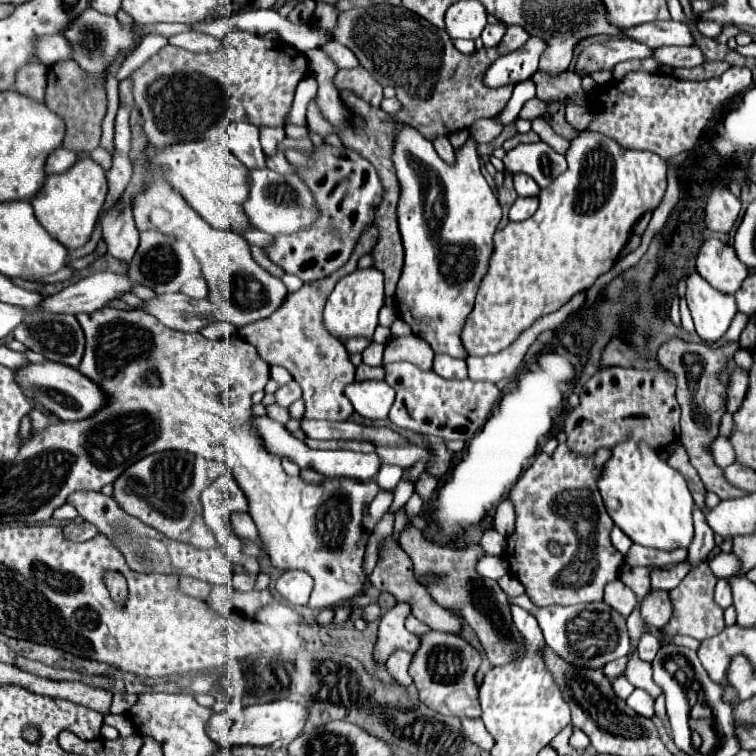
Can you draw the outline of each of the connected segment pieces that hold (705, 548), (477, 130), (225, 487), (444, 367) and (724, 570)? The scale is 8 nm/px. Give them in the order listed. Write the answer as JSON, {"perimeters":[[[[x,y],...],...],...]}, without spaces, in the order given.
{"perimeters":[[[[696,507],[694,509],[694,539],[688,547],[688,563],[692,569],[696,569],[696,565],[700,565],[702,561],[706,561],[708,553],[714,549],[714,533],[712,529],[706,525],[704,521],[704,513]]],[[[494,117],[492,119],[480,119],[480,121],[472,123],[472,127],[468,129],[468,135],[472,137],[472,141],[476,141],[478,145],[482,145],[482,143],[490,143],[494,137],[498,137],[502,129],[504,127],[498,125],[494,121]]],[[[230,471],[220,475],[212,485],[208,485],[202,495],[202,517],[208,529],[214,533],[218,543],[232,533],[232,513],[248,513],[248,499],[238,487]]],[[[438,353],[434,357],[434,365],[432,369],[444,377],[444,379],[466,379],[468,371],[466,371],[466,361],[464,359],[452,359],[448,355]]],[[[718,553],[712,561],[710,561],[710,569],[712,573],[722,579],[722,577],[730,577],[740,573],[740,559],[734,553]]]]}

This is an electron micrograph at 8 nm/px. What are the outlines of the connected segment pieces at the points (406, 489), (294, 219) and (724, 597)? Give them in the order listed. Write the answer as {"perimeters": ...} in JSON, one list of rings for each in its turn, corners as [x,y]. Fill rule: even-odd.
{"perimeters":[[[[402,479],[402,481],[398,483],[396,493],[394,493],[394,501],[392,501],[392,505],[390,505],[390,513],[396,515],[396,513],[404,507],[404,503],[410,499],[410,495],[412,495],[412,485],[410,485],[406,479]]],[[[248,169],[248,201],[244,201],[244,213],[250,225],[258,231],[278,235],[296,233],[302,227],[310,227],[316,217],[316,203],[310,189],[294,175],[280,175],[270,169]]],[[[722,579],[722,581],[716,583],[716,595],[714,595],[714,599],[716,599],[716,603],[718,603],[722,609],[726,609],[726,607],[732,605],[732,591],[730,591],[728,581]]]]}

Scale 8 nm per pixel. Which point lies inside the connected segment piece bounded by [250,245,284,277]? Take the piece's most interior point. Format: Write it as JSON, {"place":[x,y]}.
{"place":[258,255]}

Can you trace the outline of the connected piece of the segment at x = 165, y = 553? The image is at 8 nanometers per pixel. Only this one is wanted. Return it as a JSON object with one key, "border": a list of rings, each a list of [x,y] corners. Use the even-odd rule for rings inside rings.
{"border":[[[80,491],[80,493],[72,493],[68,497],[68,503],[76,507],[78,515],[96,525],[100,529],[102,535],[106,535],[112,545],[116,545],[116,549],[120,549],[120,553],[124,555],[126,563],[130,569],[140,571],[140,573],[172,573],[172,575],[192,575],[200,581],[206,581],[210,585],[228,585],[232,575],[234,575],[234,567],[232,563],[224,557],[224,553],[220,549],[194,549],[192,545],[184,545],[178,541],[168,541],[166,535],[158,533],[156,529],[144,525],[140,519],[130,517],[128,513],[120,511],[116,501],[112,497],[106,497],[102,493],[94,493],[94,491]]]}

